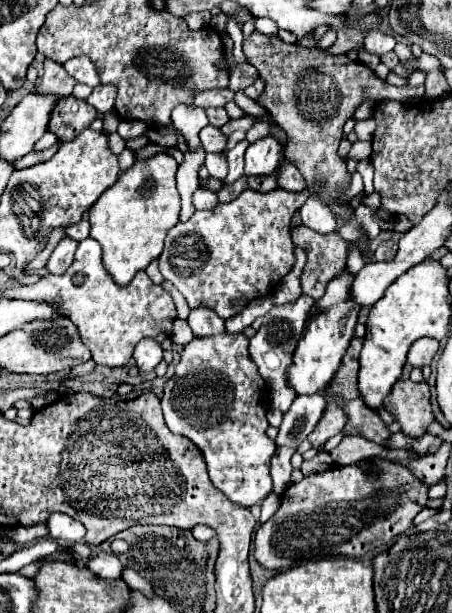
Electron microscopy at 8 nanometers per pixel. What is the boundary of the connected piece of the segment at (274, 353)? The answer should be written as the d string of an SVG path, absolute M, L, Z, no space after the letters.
M303 294L295 302L287 302L287 304L271 308L263 316L263 326L257 330L257 334L251 338L251 344L249 344L251 358L253 358L253 362L257 362L259 374L263 376L263 380L269 386L271 406L277 408L277 410L281 410L283 414L291 408L291 402L297 398L295 388L291 388L291 384L287 380L287 368L293 362L293 352L295 352L297 340L303 334L303 328L305 328L305 322L309 318L309 310L311 310L313 304L315 304L315 300Z

